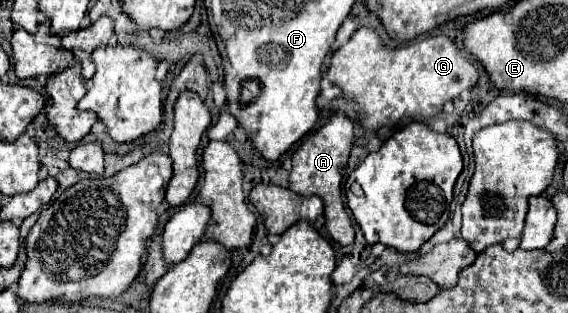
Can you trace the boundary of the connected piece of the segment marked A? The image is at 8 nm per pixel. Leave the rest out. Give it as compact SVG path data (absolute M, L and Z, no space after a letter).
M344 113L334 115L324 127L308 135L300 147L292 153L292 171L290 171L290 189L300 195L318 195L326 207L326 229L334 241L340 245L350 245L354 241L352 219L342 203L342 175L348 165L348 155L352 149L354 123Z

